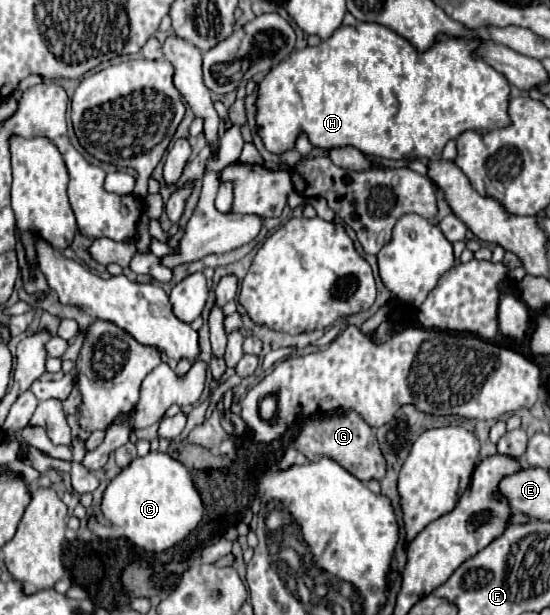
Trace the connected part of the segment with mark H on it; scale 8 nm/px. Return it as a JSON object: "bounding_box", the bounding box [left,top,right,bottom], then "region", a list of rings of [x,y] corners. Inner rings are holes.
{"bounding_box":[257,22,511,160],"region":[[[357,22],[355,26],[341,26],[329,40],[321,42],[319,46],[311,48],[303,48],[293,52],[287,60],[283,60],[279,66],[275,66],[265,80],[259,84],[259,100],[257,100],[257,134],[261,136],[265,148],[273,154],[277,152],[285,152],[289,148],[293,148],[297,132],[303,130],[309,134],[309,140],[313,146],[319,146],[323,150],[331,150],[335,146],[355,146],[357,150],[365,152],[371,158],[377,160],[413,160],[413,158],[439,158],[445,144],[449,140],[455,140],[461,132],[465,130],[475,130],[475,132],[491,132],[497,128],[505,128],[509,126],[509,94],[511,94],[511,84],[509,80],[505,80],[505,76],[501,76],[501,72],[497,72],[495,68],[491,68],[489,64],[485,64],[485,60],[475,58],[473,52],[479,48],[481,40],[479,38],[451,38],[447,34],[439,34],[437,40],[433,42],[433,46],[425,52],[419,52],[409,40],[405,40],[399,34],[387,34],[385,26],[373,24],[373,22]]]}

